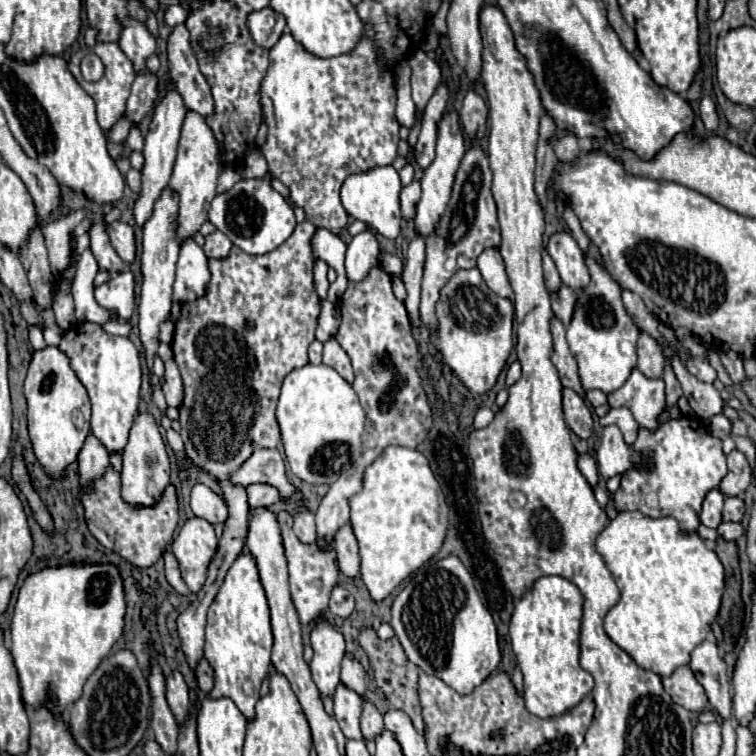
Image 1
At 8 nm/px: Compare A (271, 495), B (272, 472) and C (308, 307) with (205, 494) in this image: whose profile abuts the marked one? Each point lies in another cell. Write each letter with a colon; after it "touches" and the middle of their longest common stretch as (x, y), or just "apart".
A: apart
B: apart
C: touches (226, 508)

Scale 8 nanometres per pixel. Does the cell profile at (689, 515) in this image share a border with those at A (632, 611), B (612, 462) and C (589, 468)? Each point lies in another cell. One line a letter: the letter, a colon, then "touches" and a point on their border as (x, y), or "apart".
A: touches (659, 517)
B: touches (634, 466)
C: apart

